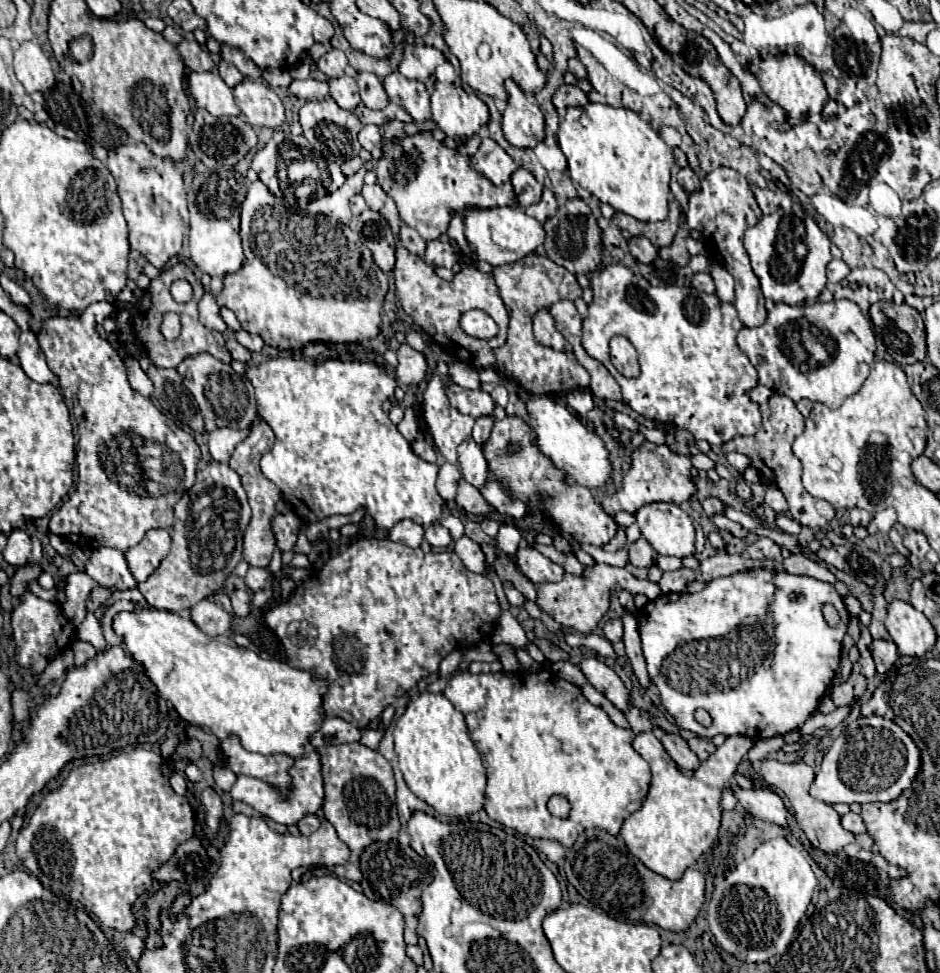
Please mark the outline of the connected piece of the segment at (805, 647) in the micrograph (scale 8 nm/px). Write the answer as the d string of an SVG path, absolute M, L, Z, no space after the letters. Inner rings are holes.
M759 569L713 579L701 593L661 595L639 609L637 621L649 677L659 689L663 707L675 717L679 727L705 739L719 733L767 739L799 729L817 709L835 675L849 613L843 599L829 583ZM791 591L801 593L801 599L789 601ZM823 603L831 603L837 609L841 617L837 627L829 627L823 619ZM739 647L745 647L745 661L739 659ZM697 709L705 709L711 715L713 723L709 727L695 721Z

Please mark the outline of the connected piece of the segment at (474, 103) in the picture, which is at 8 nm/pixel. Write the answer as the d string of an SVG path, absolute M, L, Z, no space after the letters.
M435 81L431 91L431 117L447 137L469 139L481 125L487 125L489 111L475 95L467 95L461 87Z

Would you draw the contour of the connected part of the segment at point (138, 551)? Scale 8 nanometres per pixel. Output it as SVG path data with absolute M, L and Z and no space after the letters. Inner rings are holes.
M149 529L141 543L131 547L125 557L129 563L129 571L137 579L137 583L145 581L161 563L161 559L169 553L171 537L165 529Z

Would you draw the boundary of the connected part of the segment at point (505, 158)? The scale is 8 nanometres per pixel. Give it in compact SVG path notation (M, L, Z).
M483 137L481 147L473 155L473 167L483 173L493 185L505 183L519 165L513 161L511 155L503 147L499 147L491 137Z

